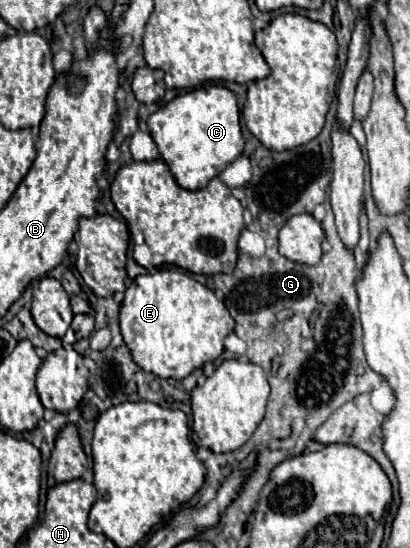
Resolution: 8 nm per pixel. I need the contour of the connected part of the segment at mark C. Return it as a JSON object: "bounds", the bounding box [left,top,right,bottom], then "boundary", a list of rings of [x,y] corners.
{"bounds":[147,85,245,191],"boundary":[[[203,85],[199,89],[179,93],[171,103],[147,119],[149,133],[159,147],[161,159],[167,163],[177,183],[189,191],[205,187],[243,153],[245,141],[239,123],[237,97],[221,85]]]}

